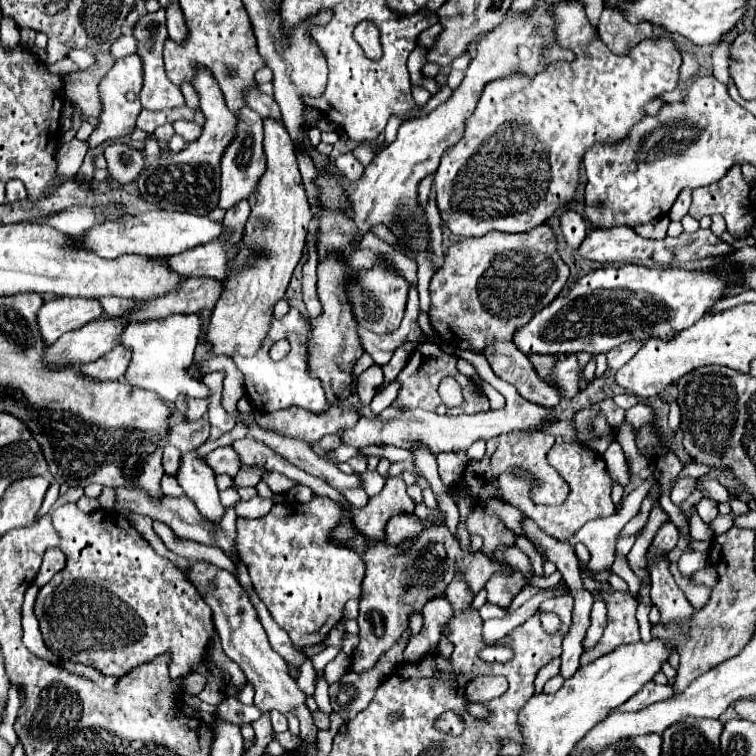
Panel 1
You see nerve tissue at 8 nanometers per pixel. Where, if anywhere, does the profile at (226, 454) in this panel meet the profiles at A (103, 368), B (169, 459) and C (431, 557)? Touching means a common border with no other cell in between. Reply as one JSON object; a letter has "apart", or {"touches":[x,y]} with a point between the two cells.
{"A":"apart","B":"apart","C":{"touches":[237,454]}}

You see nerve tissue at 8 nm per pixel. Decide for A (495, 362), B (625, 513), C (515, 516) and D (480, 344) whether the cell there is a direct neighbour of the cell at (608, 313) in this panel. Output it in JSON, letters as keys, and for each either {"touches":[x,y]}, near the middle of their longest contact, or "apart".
{"A":{"touches":[520,349]},"B":"apart","C":"apart","D":{"touches":[537,312]}}

